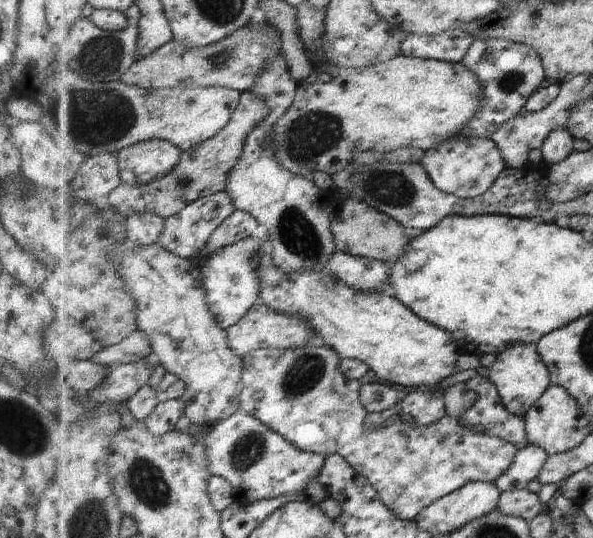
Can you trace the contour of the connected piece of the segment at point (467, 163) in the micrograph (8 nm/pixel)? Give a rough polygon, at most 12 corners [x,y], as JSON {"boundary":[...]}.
{"boundary":[[465,134],[420,164],[460,198],[488,192],[507,168],[493,138]]}

